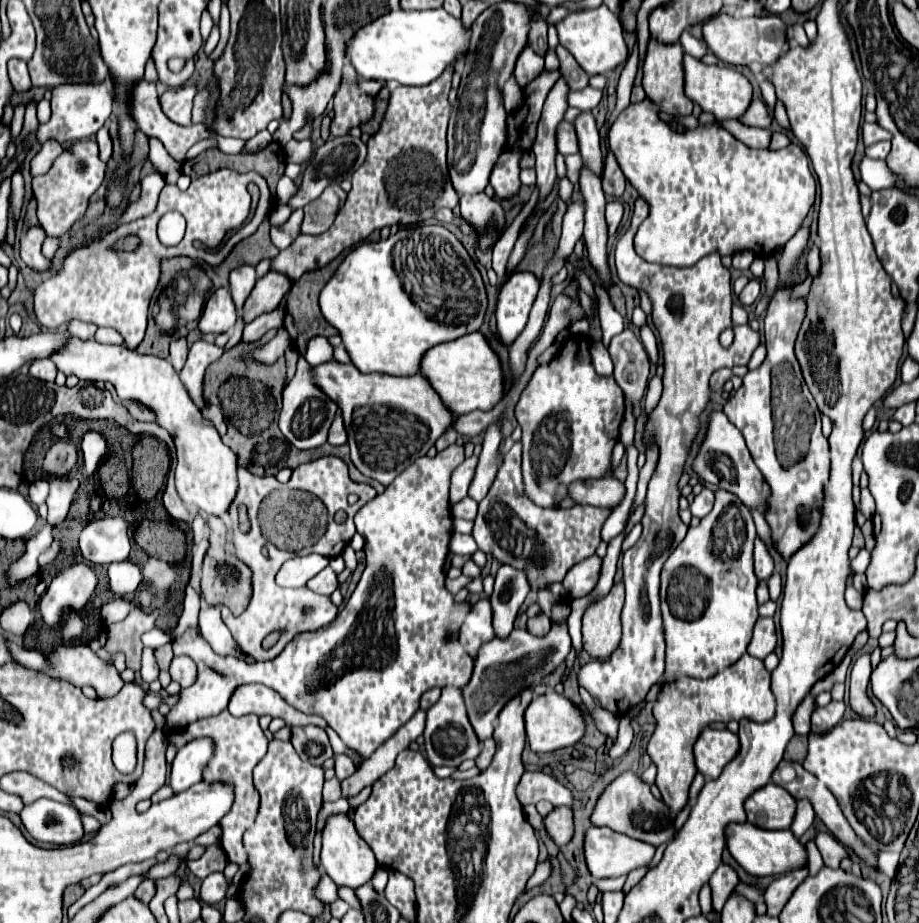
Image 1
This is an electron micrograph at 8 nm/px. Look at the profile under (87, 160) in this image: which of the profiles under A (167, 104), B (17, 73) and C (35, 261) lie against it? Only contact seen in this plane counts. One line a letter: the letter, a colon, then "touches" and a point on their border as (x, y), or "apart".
A: apart
B: apart
C: touches (43, 230)

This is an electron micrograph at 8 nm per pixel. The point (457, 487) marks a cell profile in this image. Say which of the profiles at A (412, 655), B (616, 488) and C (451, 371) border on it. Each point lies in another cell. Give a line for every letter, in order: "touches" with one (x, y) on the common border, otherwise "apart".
A: touches (449, 481)
B: apart
C: apart

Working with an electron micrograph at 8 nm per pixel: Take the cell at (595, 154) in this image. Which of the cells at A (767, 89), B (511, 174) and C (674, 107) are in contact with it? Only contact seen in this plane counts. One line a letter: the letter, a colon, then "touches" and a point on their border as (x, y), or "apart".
A: apart
B: apart
C: apart

